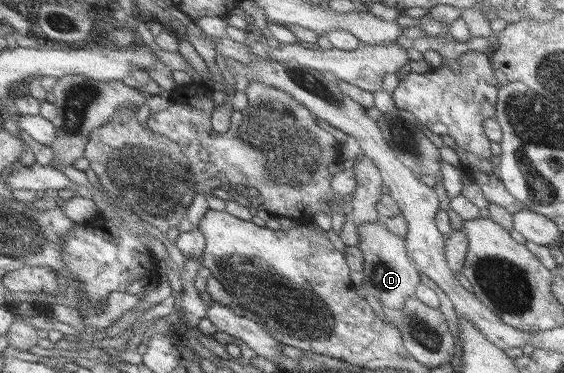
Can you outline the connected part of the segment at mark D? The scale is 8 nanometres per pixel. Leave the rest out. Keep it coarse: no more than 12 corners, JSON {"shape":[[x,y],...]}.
{"shape":[[384,223],[357,227],[363,289],[403,308],[420,283],[405,240]]}

